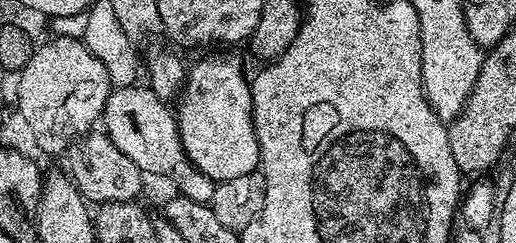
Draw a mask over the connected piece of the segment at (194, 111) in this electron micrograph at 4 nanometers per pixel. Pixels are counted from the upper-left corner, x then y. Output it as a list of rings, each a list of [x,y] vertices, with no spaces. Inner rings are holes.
[[[214,54],[189,67],[177,99],[176,117],[184,152],[190,163],[215,184],[259,169],[250,83],[251,79],[242,75],[242,62],[236,55]]]

